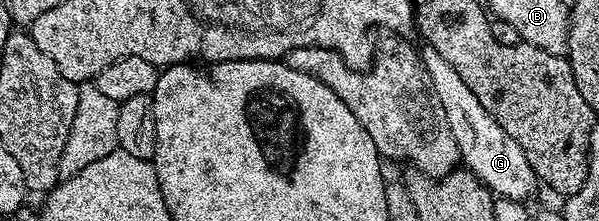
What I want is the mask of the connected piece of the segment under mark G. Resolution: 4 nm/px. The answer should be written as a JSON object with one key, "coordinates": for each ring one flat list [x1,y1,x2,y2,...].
{"coordinates":[[429,45,423,46,420,62,426,68,434,96,447,114,452,135,459,146,461,162,497,198,529,200,529,195,540,187,540,180,532,165,528,165,524,149,520,149,520,145,516,145,516,141,512,141,512,137,508,137,508,133,500,129,496,117,492,117,492,113,488,113,488,109,484,109,480,101,476,101,476,93,472,93,472,89,464,85,460,73,456,73,456,69,452,69,452,65,448,65,448,61,444,61,440,53,436,53,436,49]]}

